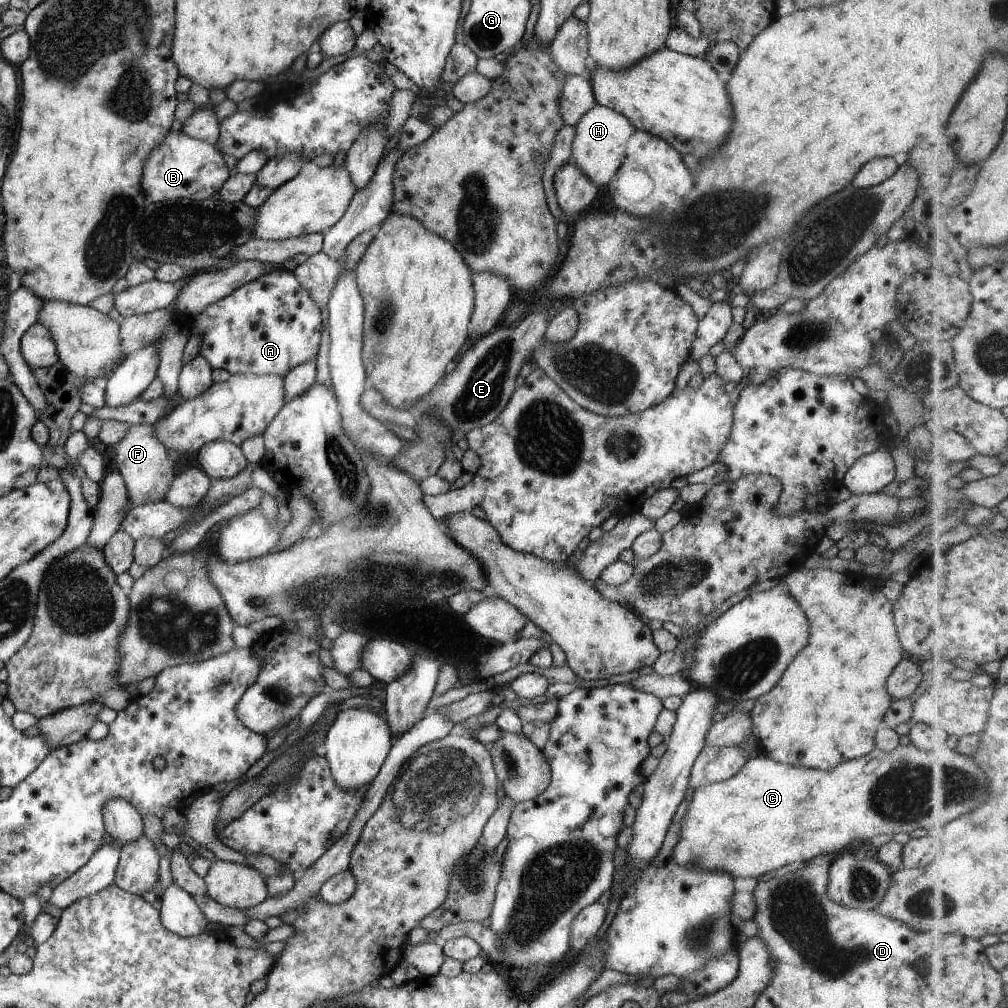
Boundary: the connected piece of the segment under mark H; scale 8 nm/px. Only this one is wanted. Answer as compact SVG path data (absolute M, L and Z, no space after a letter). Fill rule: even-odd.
M600 104L585 111L573 126L575 135L569 162L578 166L597 186L606 184L623 162L626 142L634 133L634 126L622 114Z

